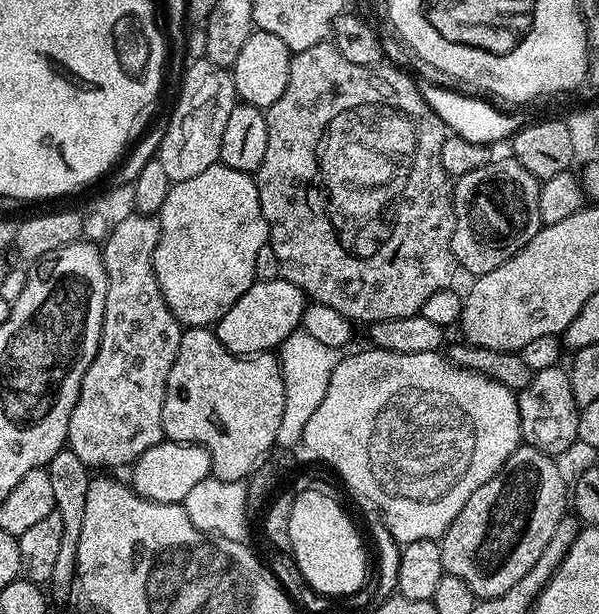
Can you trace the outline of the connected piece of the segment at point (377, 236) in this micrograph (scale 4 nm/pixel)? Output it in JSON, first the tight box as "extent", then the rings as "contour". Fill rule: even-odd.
{"extent":[256,40,456,324],"contour":[[[330,40],[294,54],[290,59],[288,88],[284,88],[284,96],[280,96],[276,104],[267,106],[264,110],[268,124],[268,148],[256,171],[260,208],[264,212],[268,231],[268,250],[269,253],[274,253],[274,258],[278,261],[277,273],[286,282],[296,284],[296,288],[300,288],[311,303],[334,308],[354,324],[407,318],[421,311],[424,300],[428,300],[432,292],[440,292],[455,285],[456,263],[452,252],[454,195],[452,179],[444,172],[444,164],[440,164],[440,148],[444,148],[448,129],[444,120],[425,102],[419,83],[413,82],[404,71],[386,65],[351,64],[349,60],[344,60],[344,56],[340,56]]]}

